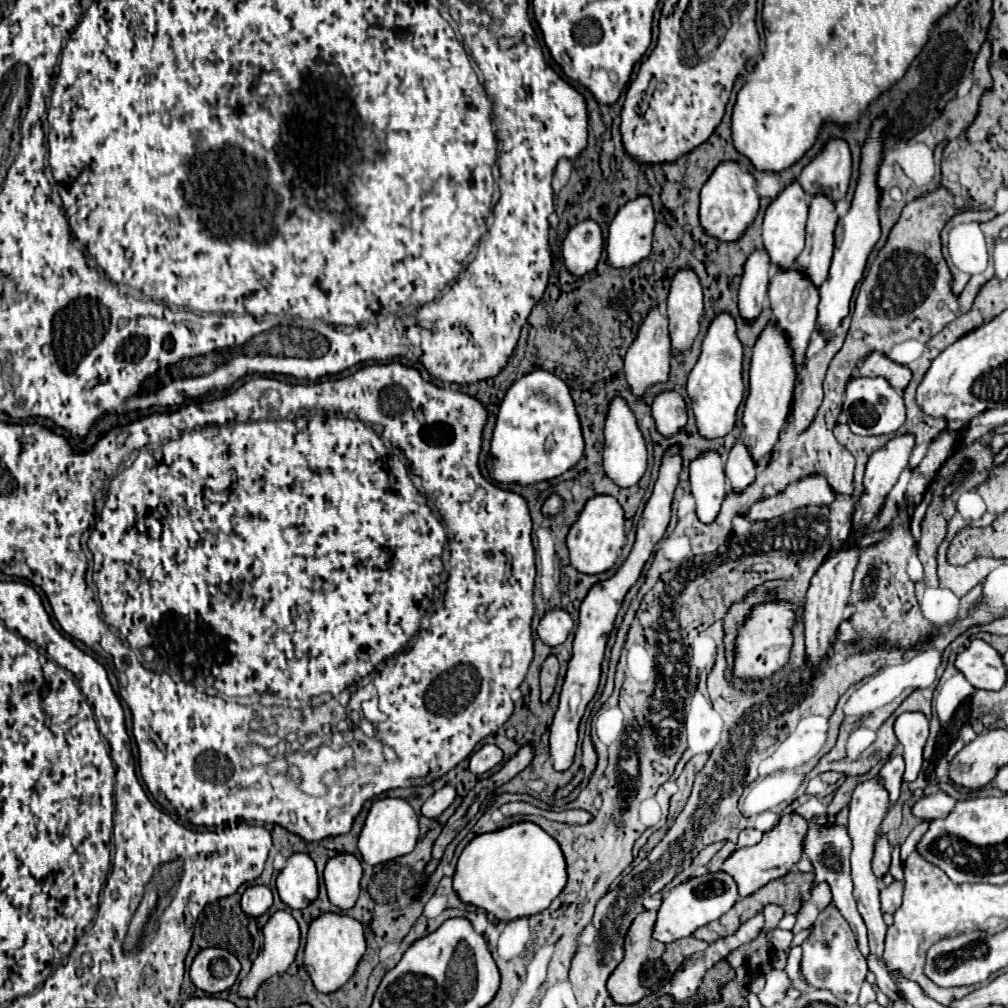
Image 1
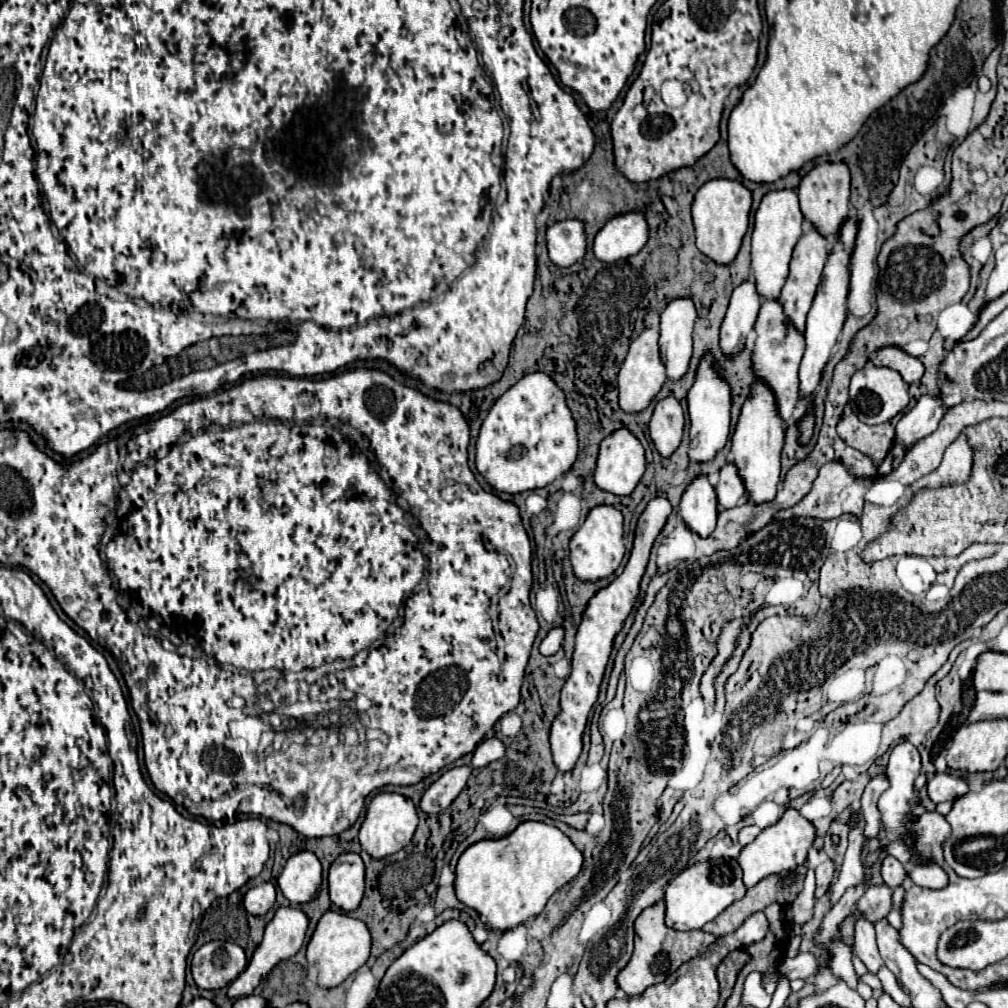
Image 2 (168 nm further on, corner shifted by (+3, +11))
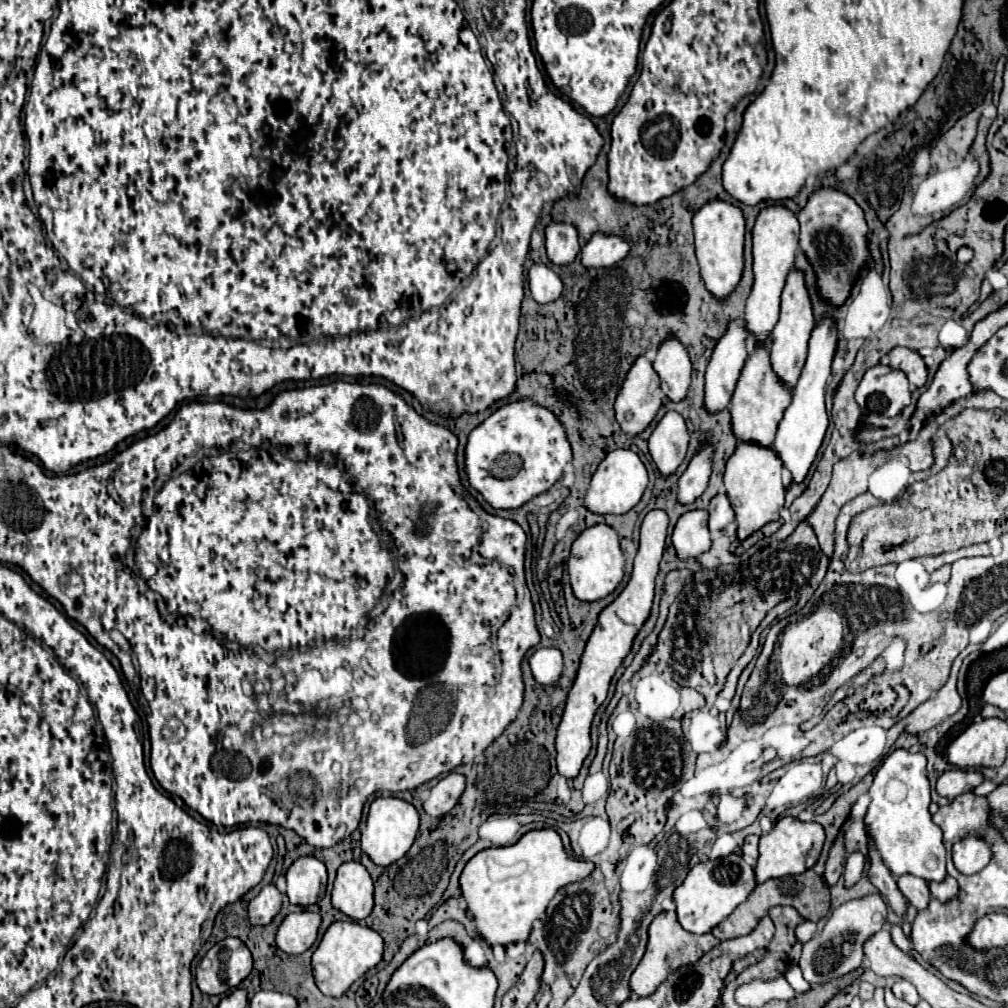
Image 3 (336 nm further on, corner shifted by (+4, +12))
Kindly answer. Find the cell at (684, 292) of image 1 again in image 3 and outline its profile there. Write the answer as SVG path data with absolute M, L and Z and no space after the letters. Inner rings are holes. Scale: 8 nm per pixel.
M668 337L660 345L654 359L654 371L658 373L660 387L670 401L678 403L686 397L690 387L692 363L686 347L676 337Z

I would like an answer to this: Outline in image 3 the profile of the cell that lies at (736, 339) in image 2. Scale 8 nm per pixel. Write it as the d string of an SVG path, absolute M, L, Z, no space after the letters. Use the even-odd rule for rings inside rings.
M730 323L726 335L716 343L712 359L706 369L704 387L704 409L708 413L720 413L728 407L740 371L748 357L750 335L744 325Z

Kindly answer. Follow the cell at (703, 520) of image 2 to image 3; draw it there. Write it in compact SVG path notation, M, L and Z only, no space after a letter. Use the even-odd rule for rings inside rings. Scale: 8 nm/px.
M688 511L684 513L672 533L672 545L676 557L682 561L698 559L712 545L708 531L708 513L706 511Z

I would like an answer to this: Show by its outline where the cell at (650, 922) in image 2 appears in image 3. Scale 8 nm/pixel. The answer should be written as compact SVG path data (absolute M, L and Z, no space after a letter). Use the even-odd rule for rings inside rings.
M664 911L660 913L650 929L648 929L648 947L646 947L646 953L640 961L640 965L634 969L632 977L630 977L630 989L634 993L638 993L640 997L646 997L646 995L652 995L660 983L672 973L676 971L678 967L682 965L690 965L690 963L696 963L696 959L700 959L706 951L710 951L712 947L716 947L720 941L712 935L712 933L704 933L704 935L694 935L694 933L688 933L680 927L678 919L676 919L676 913L674 911ZM698 953L698 957L696 957Z

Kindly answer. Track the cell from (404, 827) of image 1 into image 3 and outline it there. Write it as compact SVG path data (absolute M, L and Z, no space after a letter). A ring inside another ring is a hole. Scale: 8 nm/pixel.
M378 797L370 805L366 829L362 831L362 851L380 867L388 867L402 859L412 847L418 833L418 811L408 801L396 797Z

